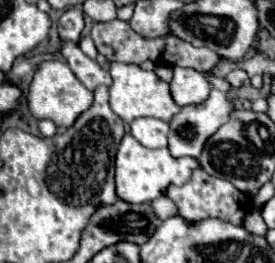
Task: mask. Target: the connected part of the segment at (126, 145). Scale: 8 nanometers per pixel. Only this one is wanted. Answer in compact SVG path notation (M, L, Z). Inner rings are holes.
M130 129L130 132L122 137L118 153L116 153L116 195L118 195L118 199L122 199L126 203L146 203L150 199L160 197L162 191L170 183L184 185L196 167L200 167L196 159L192 159L192 157L174 159L174 157L170 157L170 151L166 147L164 149L146 149L132 137L132 129Z

